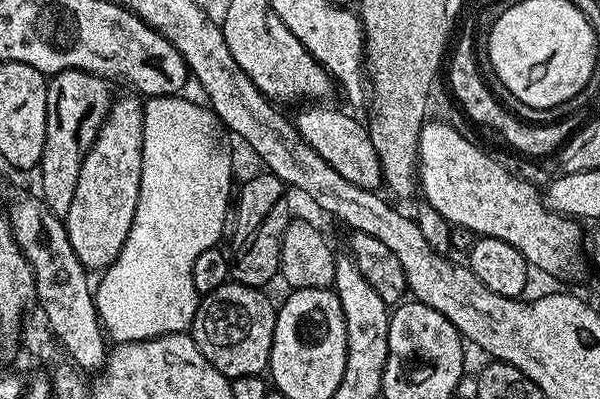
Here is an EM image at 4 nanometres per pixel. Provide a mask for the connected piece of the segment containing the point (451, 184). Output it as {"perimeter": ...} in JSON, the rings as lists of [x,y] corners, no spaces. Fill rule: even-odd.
{"perimeter":[[[427,120],[418,140],[417,176],[420,178],[421,192],[422,189],[426,192],[425,204],[431,205],[451,226],[470,229],[478,237],[495,237],[504,239],[504,243],[512,243],[512,247],[516,247],[516,251],[524,255],[531,267],[550,277],[574,277],[581,271],[582,253],[584,257],[583,226],[573,217],[552,211],[539,186],[520,179],[515,173],[509,173],[499,163],[497,156],[489,157],[480,146],[473,145],[468,138],[462,137],[460,130],[453,129],[442,121]]]}

